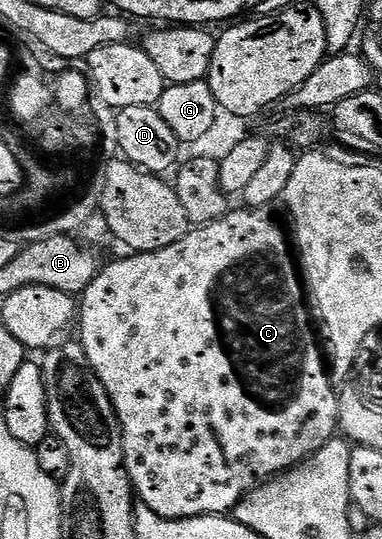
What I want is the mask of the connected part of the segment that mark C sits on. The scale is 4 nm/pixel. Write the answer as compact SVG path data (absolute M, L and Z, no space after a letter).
M230 209L229 213L223 215L219 220L215 220L206 226L190 229L189 233L183 236L183 240L171 244L171 248L159 248L155 252L143 252L142 254L133 252L125 256L129 258L121 258L118 262L106 261L102 265L101 271L95 276L95 280L91 280L91 284L87 284L85 291L79 295L79 326L81 322L79 341L83 352L87 352L87 360L95 372L95 376L99 376L99 380L103 384L103 388L107 392L111 404L115 408L115 416L121 425L121 431L123 432L123 452L125 453L125 470L129 473L129 483L132 484L140 505L151 508L151 512L155 512L161 518L205 518L208 514L216 514L218 516L228 515L237 507L239 500L245 494L254 490L262 482L276 475L283 474L287 470L292 470L295 466L300 466L303 459L310 458L312 454L319 452L319 448L323 448L323 444L331 441L339 430L337 424L338 391L335 389L335 386L333 390L332 384L329 383L329 374L325 371L325 362L322 359L322 348L313 350L313 338L309 338L309 330L305 330L305 310L301 310L301 298L304 294L297 294L297 285L303 281L303 278L299 273L299 266L295 261L295 254L291 249L290 239L287 237L287 234L287 239L285 239L284 232L277 227L277 222L269 215L270 211L268 209L240 209Z

